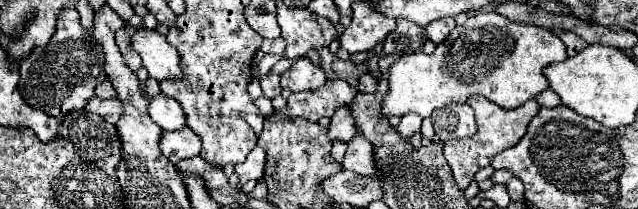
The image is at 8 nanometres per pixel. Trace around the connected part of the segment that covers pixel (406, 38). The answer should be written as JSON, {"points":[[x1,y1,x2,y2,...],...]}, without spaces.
{"points":[[398,19,396,29,384,39,382,51,386,55,406,55,418,51,422,43,424,43,424,29,412,25,406,19]]}

